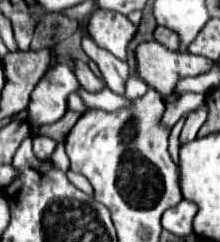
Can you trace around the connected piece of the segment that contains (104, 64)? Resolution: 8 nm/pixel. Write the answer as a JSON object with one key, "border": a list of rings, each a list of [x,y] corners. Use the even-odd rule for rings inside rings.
{"border":[[[86,36],[86,38],[82,40],[82,48],[84,48],[84,52],[88,54],[88,58],[98,64],[106,86],[108,86],[112,92],[116,92],[116,94],[124,94],[126,80],[128,80],[128,76],[130,76],[128,64],[122,62],[122,60],[116,60],[116,56],[112,56],[110,52],[104,52],[102,48],[98,48],[98,46],[90,40],[90,36]]]}

